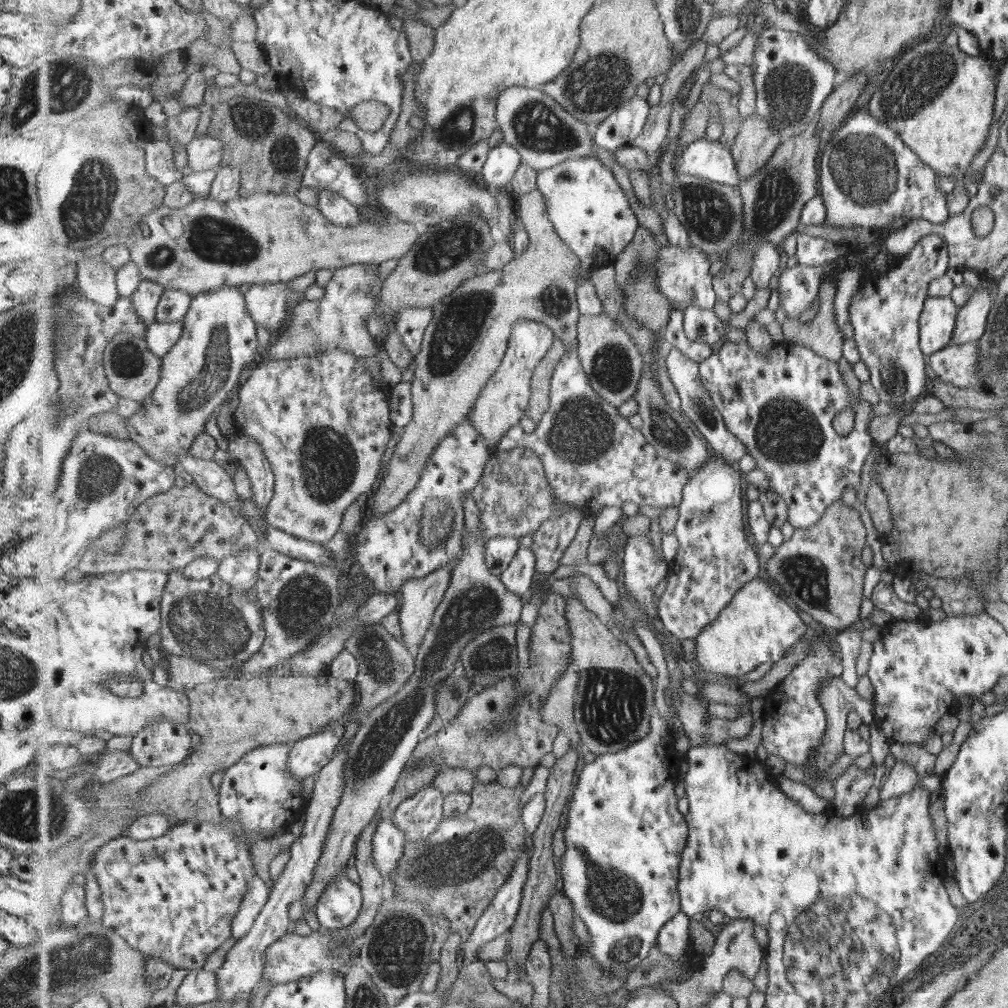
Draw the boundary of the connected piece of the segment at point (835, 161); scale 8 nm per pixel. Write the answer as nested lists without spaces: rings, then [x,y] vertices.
[[[865,110],[851,114],[821,148],[820,195],[828,213],[826,223],[843,229],[855,226],[865,227],[876,233],[882,232],[887,229],[892,218],[902,218],[902,216],[910,220],[922,219],[931,224],[943,224],[948,220],[945,194],[935,186],[935,171],[923,163],[894,130]]]

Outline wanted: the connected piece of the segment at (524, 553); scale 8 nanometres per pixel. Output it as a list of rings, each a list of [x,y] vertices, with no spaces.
[[[521,547],[507,570],[503,571],[501,579],[511,592],[528,597],[537,577],[536,568],[536,556],[532,549]]]

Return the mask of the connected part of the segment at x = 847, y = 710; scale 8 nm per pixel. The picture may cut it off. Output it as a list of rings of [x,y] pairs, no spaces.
[[[843,676],[827,679],[827,681],[823,683],[823,687],[821,687],[819,698],[821,704],[823,704],[823,708],[825,708],[828,725],[822,745],[819,745],[814,750],[814,756],[817,757],[811,757],[810,764],[816,766],[818,770],[825,770],[826,768],[829,768],[829,766],[833,766],[835,760],[837,760],[841,754],[846,752],[844,740],[846,732],[849,729],[848,719],[851,713],[855,712],[859,714],[863,718],[865,724],[871,724],[877,721],[877,719],[876,709],[873,702],[867,702],[867,700],[861,698],[853,688],[849,687],[849,684],[843,681]]]

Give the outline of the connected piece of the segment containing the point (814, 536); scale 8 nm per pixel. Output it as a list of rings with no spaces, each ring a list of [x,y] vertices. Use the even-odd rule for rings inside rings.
[[[841,500],[834,502],[818,524],[796,530],[789,540],[775,549],[770,559],[765,560],[766,578],[776,589],[782,589],[782,592],[791,598],[800,610],[815,621],[829,629],[843,631],[860,621],[859,610],[865,596],[866,574],[869,569],[861,560],[865,544],[867,544],[867,530],[861,522],[861,514],[855,506],[847,506]]]

